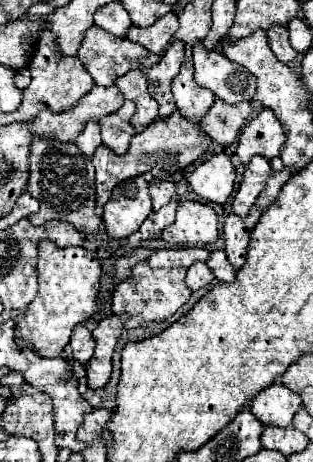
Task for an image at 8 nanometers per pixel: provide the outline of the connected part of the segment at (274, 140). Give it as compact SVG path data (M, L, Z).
M263 108L241 132L237 156L243 164L247 164L255 154L265 156L267 160L281 154L281 146L285 144L285 130L273 110Z

